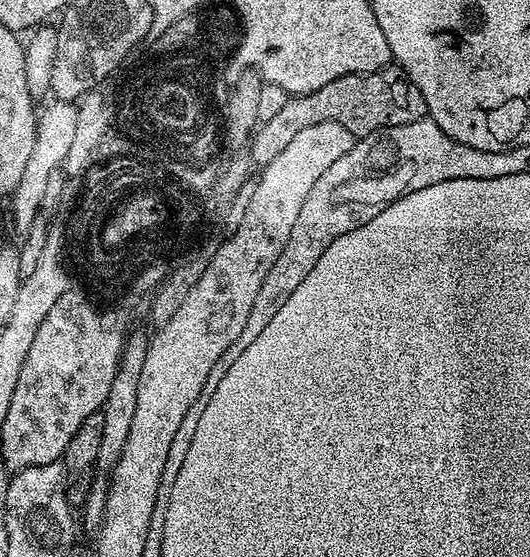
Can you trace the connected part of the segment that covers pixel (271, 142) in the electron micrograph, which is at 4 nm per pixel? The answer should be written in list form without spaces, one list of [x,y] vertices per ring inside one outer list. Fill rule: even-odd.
[[[387,66],[368,74],[348,74],[344,78],[336,78],[336,82],[328,82],[328,86],[320,86],[320,90],[312,90],[310,94],[290,96],[284,102],[284,107],[274,117],[261,121],[248,143],[251,160],[249,163],[258,164],[257,166],[270,164],[272,158],[276,158],[276,154],[280,154],[280,150],[284,150],[284,146],[288,146],[288,142],[292,142],[292,138],[296,138],[296,134],[300,134],[300,130],[308,130],[308,126],[320,126],[320,122],[336,122],[340,126],[344,126],[344,130],[348,130],[356,138],[361,138],[381,128],[416,122],[426,115],[424,94],[420,94],[420,90],[416,90],[414,83],[406,77],[401,68]]]

